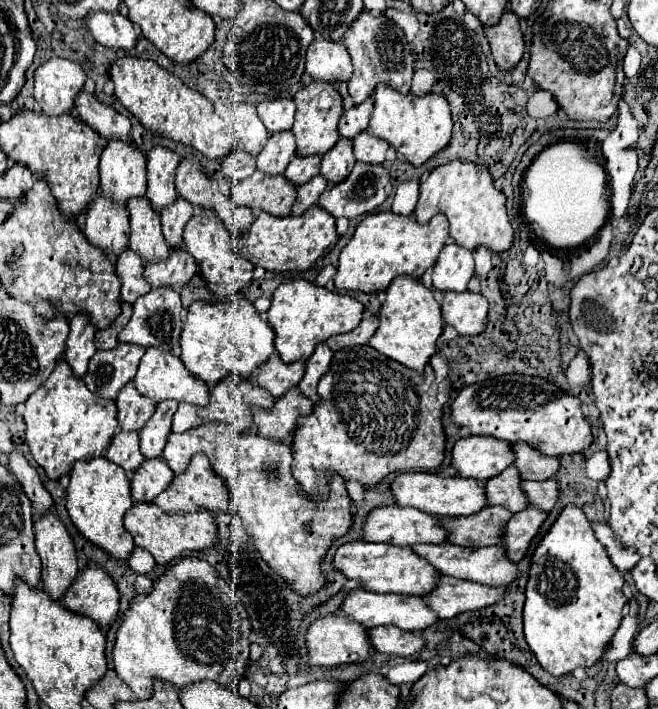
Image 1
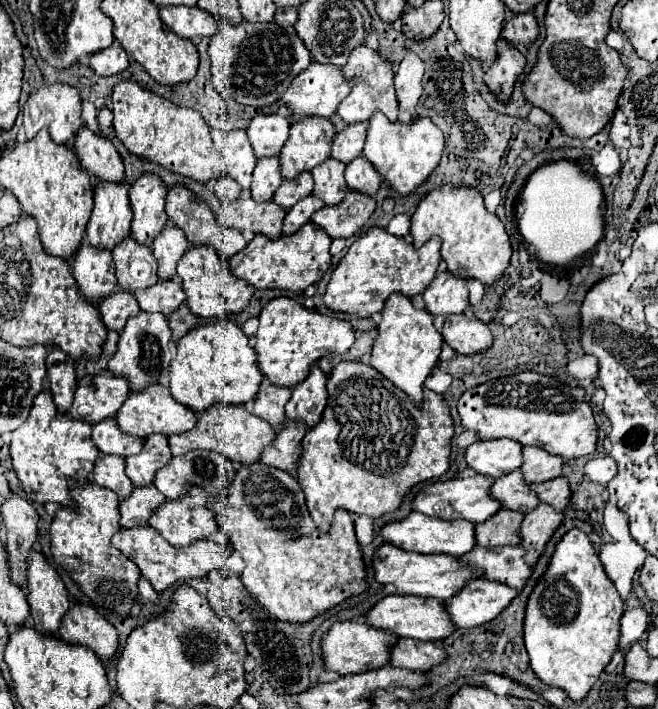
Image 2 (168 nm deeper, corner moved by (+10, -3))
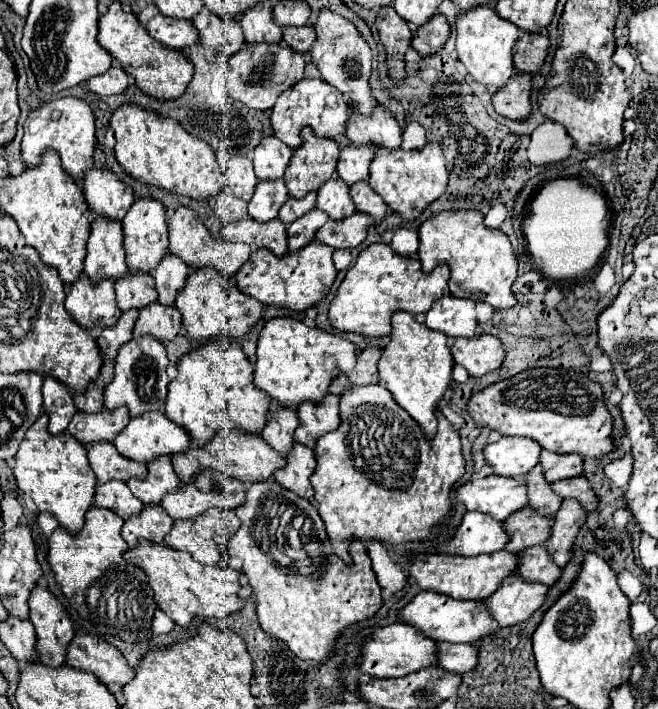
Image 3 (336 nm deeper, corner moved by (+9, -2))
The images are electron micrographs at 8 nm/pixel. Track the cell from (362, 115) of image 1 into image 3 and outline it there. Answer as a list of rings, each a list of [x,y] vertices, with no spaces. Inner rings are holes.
[[[349,145],[341,151],[339,165],[337,165],[337,175],[345,181],[347,187],[355,185],[357,181],[367,181],[369,179],[369,165],[371,159],[375,157],[375,147],[355,147]]]

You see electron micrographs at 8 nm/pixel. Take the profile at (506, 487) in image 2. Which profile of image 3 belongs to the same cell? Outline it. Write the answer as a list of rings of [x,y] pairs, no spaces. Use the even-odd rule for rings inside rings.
[[[535,465],[533,471],[527,475],[527,495],[529,495],[529,507],[537,509],[539,515],[555,515],[555,511],[559,511],[561,503],[563,503],[563,497],[559,497],[553,489],[551,489],[551,483],[545,479],[543,475],[543,467]]]

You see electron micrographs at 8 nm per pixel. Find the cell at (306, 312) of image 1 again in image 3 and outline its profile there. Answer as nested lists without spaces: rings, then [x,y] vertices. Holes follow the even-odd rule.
[[[279,317],[265,323],[257,343],[255,387],[281,407],[297,409],[301,403],[321,403],[331,381],[343,373],[353,371],[357,361],[357,347],[341,335],[325,333],[317,327],[307,327],[301,321]]]

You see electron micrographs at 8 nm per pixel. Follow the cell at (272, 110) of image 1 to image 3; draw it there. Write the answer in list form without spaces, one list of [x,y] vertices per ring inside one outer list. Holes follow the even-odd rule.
[[[277,137],[261,139],[259,147],[255,147],[255,151],[251,153],[255,175],[265,181],[283,179],[291,155],[293,153],[287,147],[283,147],[283,143],[279,143]]]

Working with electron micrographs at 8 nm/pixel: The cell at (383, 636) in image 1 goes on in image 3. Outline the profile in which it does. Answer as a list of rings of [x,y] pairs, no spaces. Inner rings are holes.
[[[439,643],[439,653],[437,653],[437,661],[439,667],[443,667],[445,671],[453,671],[453,673],[467,673],[475,669],[477,663],[477,647],[471,643]]]

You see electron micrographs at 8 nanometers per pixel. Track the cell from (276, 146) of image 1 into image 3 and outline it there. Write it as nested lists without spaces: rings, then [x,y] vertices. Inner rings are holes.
[[[259,181],[255,187],[253,199],[249,203],[249,217],[259,219],[261,223],[277,217],[279,207],[289,199],[287,187],[283,181]]]

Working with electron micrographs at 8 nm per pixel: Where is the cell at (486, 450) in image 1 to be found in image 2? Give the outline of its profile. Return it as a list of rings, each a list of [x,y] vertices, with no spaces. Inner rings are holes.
[[[510,438],[490,442],[478,440],[464,450],[464,460],[468,468],[496,480],[522,466],[522,444]]]

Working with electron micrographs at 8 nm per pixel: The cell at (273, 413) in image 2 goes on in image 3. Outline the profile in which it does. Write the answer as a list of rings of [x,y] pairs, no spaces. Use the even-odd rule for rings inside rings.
[[[275,407],[275,411],[269,415],[269,421],[261,433],[261,437],[279,453],[279,455],[287,455],[287,451],[291,451],[291,447],[295,445],[293,433],[299,427],[299,419],[297,413],[293,409],[287,407]]]

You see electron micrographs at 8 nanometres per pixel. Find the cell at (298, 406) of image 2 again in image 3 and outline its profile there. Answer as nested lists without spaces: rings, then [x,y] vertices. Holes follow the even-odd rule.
[[[329,393],[319,405],[315,403],[299,405],[297,415],[301,425],[295,431],[295,441],[315,449],[319,435],[339,429],[339,399]]]

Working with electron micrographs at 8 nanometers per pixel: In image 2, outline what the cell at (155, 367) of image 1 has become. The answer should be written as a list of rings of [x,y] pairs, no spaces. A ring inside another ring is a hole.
[[[160,382],[150,384],[150,388],[140,388],[138,392],[130,390],[130,396],[126,398],[126,404],[118,410],[118,424],[122,432],[134,434],[134,436],[150,436],[152,432],[162,432],[166,436],[174,432],[188,432],[196,426],[196,414],[186,410],[184,404],[178,404],[174,396],[170,396],[170,388],[164,388]]]

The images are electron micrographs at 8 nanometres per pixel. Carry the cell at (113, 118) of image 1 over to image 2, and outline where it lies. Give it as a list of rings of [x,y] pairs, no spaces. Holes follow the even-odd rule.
[[[88,126],[78,132],[74,140],[74,152],[78,154],[80,164],[96,180],[124,180],[124,164],[118,150],[110,140],[106,140],[98,132],[92,132]]]

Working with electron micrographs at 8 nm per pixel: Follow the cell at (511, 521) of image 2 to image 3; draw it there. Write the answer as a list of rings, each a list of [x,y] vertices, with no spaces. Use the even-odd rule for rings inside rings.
[[[523,507],[505,521],[505,527],[507,533],[511,533],[511,541],[505,549],[509,553],[519,553],[525,551],[525,547],[547,543],[551,537],[553,515],[539,515],[531,507]]]

